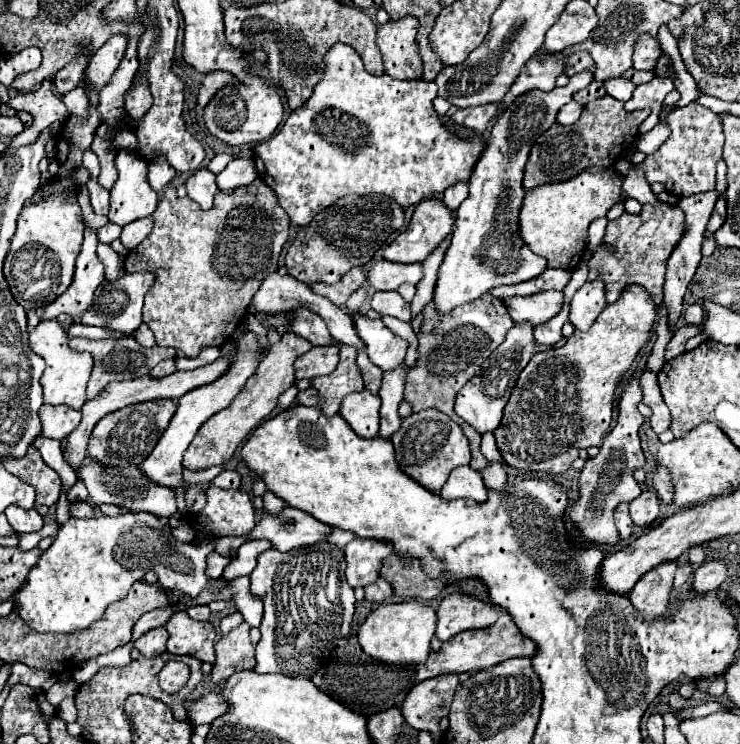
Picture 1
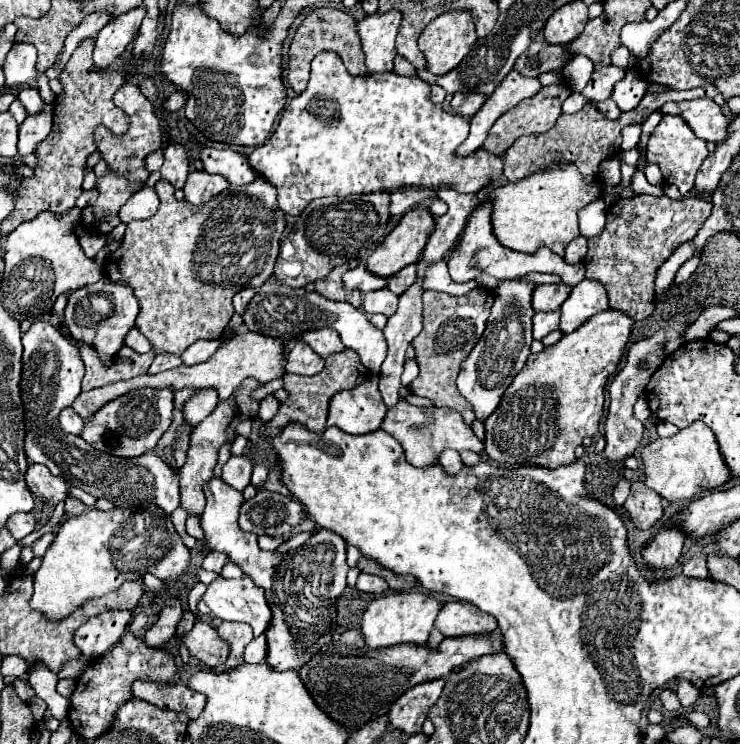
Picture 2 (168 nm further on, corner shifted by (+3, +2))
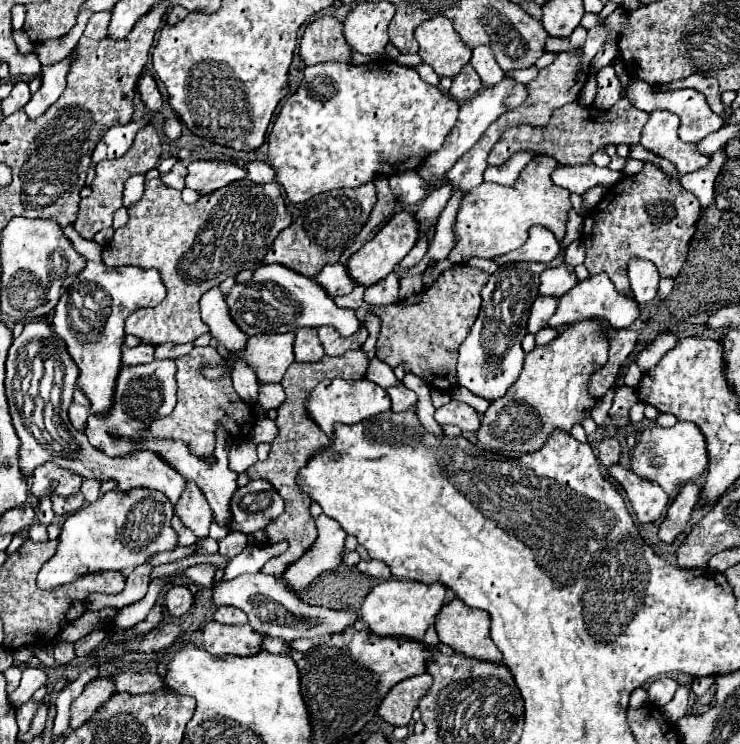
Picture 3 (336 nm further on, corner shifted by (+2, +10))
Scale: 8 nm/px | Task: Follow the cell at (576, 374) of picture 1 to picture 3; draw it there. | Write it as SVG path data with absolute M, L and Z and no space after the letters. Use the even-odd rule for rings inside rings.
M589 319L577 321L565 329L547 345L535 347L525 355L525 367L519 379L507 389L501 401L491 401L489 409L481 419L481 429L477 431L477 439L485 449L495 449L503 453L533 453L539 451L553 431L569 433L573 425L583 423L591 417L591 409L597 405L597 399L589 393L589 379L607 363L609 353L609 337L605 335L605 321Z

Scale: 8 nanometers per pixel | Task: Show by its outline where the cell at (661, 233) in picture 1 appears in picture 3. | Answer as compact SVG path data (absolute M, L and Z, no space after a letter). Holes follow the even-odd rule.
M645 163L645 169L639 175L627 177L621 185L613 185L613 189L609 189L599 205L585 217L581 237L587 253L585 267L589 275L607 273L619 293L633 297L627 263L633 257L649 259L657 265L661 277L677 277L695 233L693 225L697 217L697 197L685 191L677 179L671 179L653 163Z

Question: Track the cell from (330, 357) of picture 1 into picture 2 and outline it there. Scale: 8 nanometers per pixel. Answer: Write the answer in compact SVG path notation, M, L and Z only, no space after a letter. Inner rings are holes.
M296 341L294 347L288 353L286 361L286 373L298 373L298 375L316 375L324 367L324 359L314 353L304 341Z

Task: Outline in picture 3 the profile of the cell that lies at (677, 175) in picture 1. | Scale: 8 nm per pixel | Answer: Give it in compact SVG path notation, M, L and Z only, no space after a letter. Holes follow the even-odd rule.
M653 111L647 125L645 125L645 131L641 133L641 145L657 155L661 155L663 159L669 159L675 167L677 167L677 173L679 177L683 175L689 175L701 167L705 167L709 163L709 155L703 155L697 151L697 143L685 143L679 139L677 135L679 131L679 117L673 115L673 113L667 113L667 111Z

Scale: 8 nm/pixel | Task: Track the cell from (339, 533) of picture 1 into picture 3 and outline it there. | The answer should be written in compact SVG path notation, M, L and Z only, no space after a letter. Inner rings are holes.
M281 541L281 543L273 543L273 545L267 545L267 547L245 547L237 557L233 557L229 561L229 565L225 567L225 575L223 579L231 579L231 577L237 577L237 575L243 575L243 573L257 573L263 569L263 565L285 553L287 551L287 541Z

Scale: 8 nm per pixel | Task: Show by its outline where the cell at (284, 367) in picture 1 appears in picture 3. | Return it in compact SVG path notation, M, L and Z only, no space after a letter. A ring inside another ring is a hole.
M187 483L185 491L175 505L175 513L181 517L183 525L189 527L197 537L207 537L209 525L213 521L213 511L205 501L205 495L195 483Z

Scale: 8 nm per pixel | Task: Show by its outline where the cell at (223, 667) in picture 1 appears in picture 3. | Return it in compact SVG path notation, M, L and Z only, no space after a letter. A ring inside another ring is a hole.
M219 607L215 611L215 621L217 623L225 623L225 625L245 625L247 617L241 609L233 609L233 607Z

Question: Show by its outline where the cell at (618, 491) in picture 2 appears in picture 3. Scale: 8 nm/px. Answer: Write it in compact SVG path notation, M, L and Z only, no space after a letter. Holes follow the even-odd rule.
M605 439L597 445L599 449L599 461L605 469L609 469L611 465L617 465L619 463L619 455L621 455L621 449L619 449L619 441L617 439Z

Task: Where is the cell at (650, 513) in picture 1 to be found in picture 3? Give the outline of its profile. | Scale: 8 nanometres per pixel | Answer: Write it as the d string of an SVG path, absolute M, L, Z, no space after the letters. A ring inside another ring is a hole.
M621 465L611 467L611 477L625 489L631 507L641 523L651 523L659 519L659 515L667 507L669 495L657 483L645 481L637 477L633 471L623 469Z

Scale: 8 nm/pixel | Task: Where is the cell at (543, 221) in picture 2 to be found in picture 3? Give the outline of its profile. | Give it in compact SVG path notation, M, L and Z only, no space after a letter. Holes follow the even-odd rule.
M535 155L533 161L529 161L519 173L513 185L507 187L497 183L481 183L477 189L465 193L455 223L457 243L449 259L461 265L469 257L493 259L497 255L519 249L527 241L529 229L533 225L547 227L557 237L557 241L563 241L571 211L571 193L569 189L557 187L551 181L551 173L557 169L557 165L561 163L557 163L551 155Z

